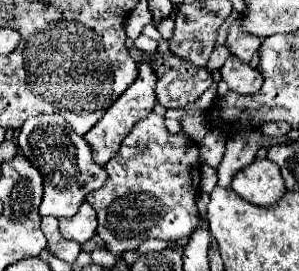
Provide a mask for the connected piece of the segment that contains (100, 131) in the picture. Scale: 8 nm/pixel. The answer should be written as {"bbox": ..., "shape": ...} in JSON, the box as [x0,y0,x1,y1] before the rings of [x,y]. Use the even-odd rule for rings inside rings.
{"bbox":[83,63,157,165],"shape":[[[141,63],[139,77],[135,79],[135,83],[111,105],[111,109],[105,111],[105,115],[99,119],[99,123],[95,123],[93,129],[83,135],[83,139],[91,145],[95,161],[99,165],[105,165],[119,151],[119,145],[127,137],[127,131],[131,131],[131,127],[139,119],[145,119],[153,111],[155,103],[157,103],[157,99],[155,99],[155,73],[151,71],[151,63]]]}

